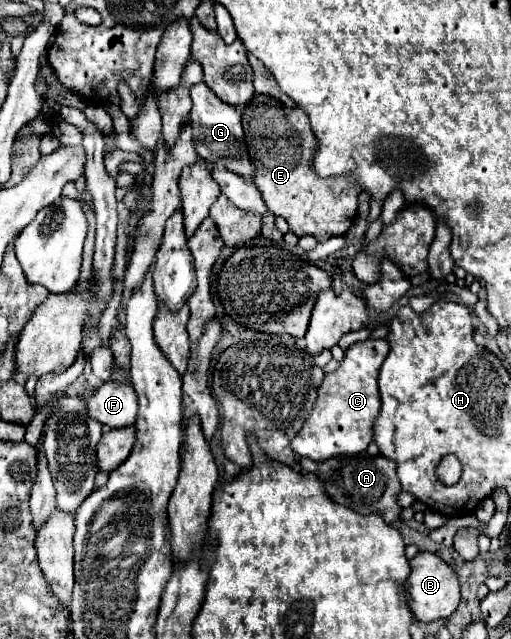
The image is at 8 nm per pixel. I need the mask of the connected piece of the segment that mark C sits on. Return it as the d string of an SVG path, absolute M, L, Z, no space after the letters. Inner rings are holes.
M372 338L354 342L346 350L338 370L324 376L312 414L292 440L292 450L296 456L322 462L342 454L358 454L368 448L374 438L374 420L380 412L378 372L388 356L388 350L390 346L386 340Z

